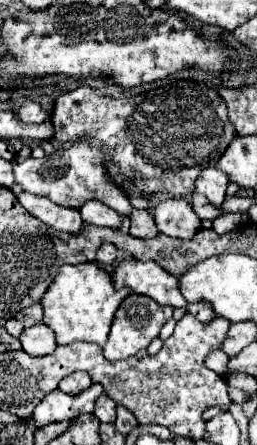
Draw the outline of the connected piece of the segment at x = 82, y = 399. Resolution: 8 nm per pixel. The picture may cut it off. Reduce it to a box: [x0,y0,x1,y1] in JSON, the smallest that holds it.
[32,383,102,427]

